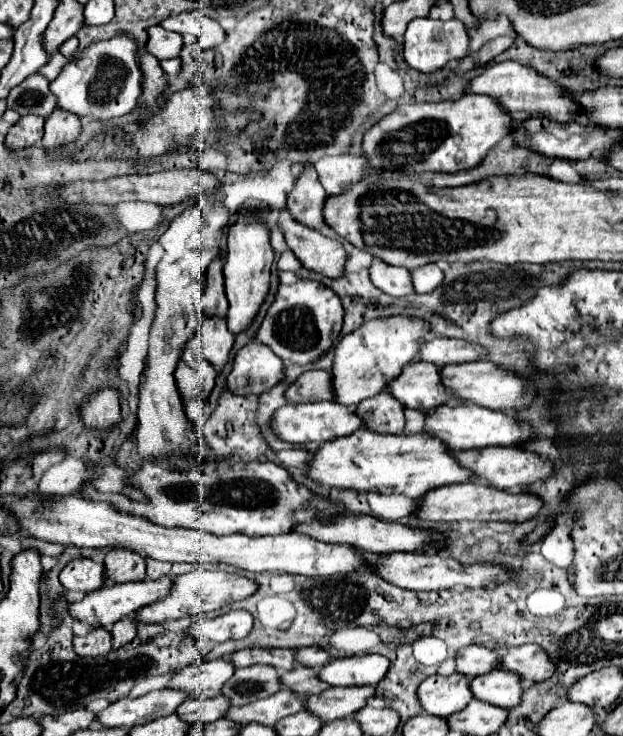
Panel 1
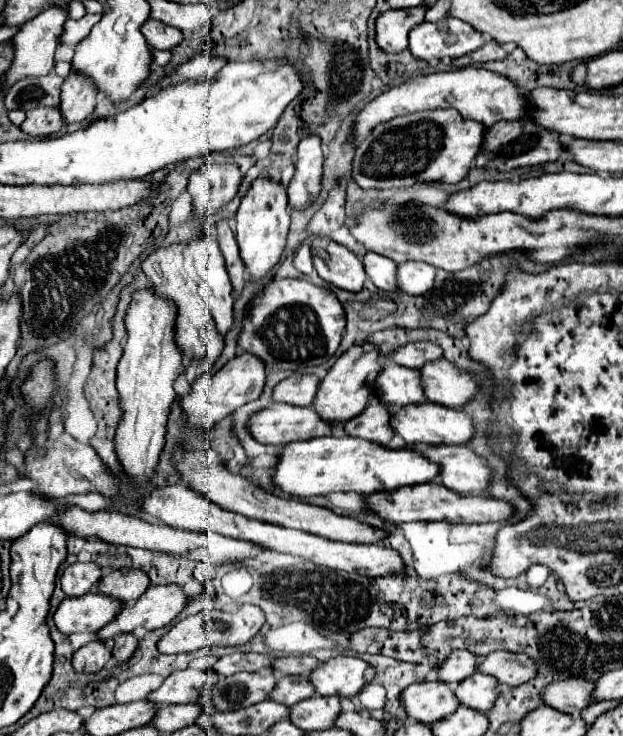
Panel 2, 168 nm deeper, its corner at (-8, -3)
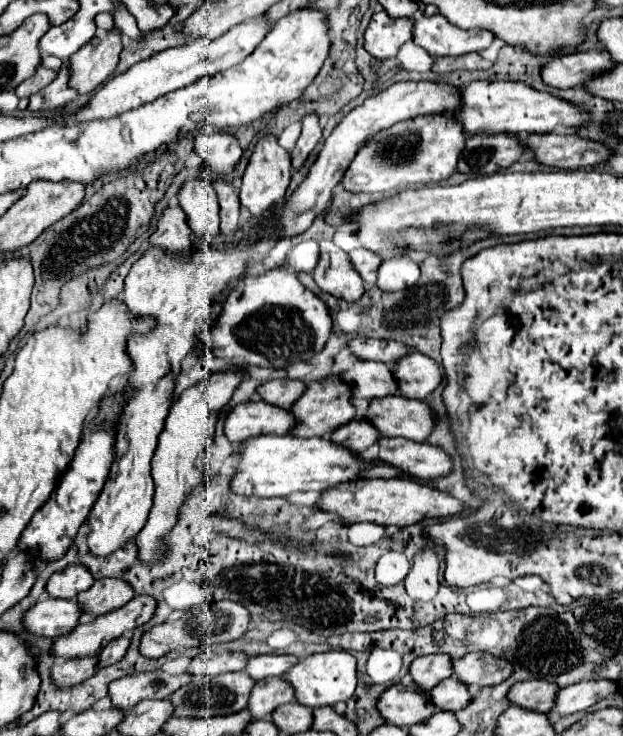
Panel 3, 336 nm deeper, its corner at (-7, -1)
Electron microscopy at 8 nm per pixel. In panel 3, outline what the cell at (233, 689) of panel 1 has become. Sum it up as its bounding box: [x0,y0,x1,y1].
[170,672,256,718]

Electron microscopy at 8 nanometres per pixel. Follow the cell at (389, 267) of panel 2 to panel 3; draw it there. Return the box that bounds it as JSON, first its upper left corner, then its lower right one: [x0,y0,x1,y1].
[348,248,380,288]

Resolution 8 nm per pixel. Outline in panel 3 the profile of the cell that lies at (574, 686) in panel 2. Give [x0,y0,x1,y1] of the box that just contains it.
[508,680,558,712]

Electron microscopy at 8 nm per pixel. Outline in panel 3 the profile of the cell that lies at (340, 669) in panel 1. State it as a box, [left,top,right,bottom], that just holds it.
[284,650,356,708]

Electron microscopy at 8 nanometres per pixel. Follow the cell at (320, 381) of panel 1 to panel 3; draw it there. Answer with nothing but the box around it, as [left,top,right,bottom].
[256,378,306,410]

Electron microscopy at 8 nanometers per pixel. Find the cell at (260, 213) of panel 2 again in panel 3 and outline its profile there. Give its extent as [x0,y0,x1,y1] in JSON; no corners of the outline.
[240,134,292,216]

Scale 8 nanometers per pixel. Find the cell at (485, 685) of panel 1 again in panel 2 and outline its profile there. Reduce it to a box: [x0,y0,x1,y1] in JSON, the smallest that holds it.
[455,672,499,712]

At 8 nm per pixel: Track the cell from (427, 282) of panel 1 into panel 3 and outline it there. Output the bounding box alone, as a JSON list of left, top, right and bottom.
[376,258,418,292]

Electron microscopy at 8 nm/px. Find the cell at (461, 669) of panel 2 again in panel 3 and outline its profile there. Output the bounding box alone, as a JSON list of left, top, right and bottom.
[408,654,452,692]

